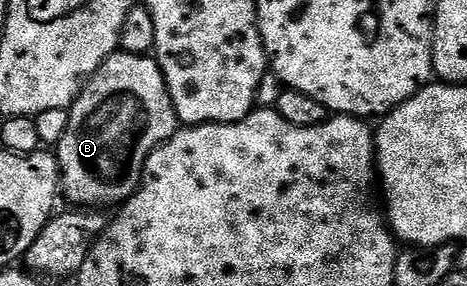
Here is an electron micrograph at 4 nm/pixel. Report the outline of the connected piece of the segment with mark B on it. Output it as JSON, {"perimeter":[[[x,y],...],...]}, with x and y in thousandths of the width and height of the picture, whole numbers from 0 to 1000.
{"perimeter":[[[246,185],[221,213],[210,252],[186,276],[176,322],[146,378],[146,451],[120,517],[124,601],[133,608],[131,678],[167,731],[229,731],[259,717],[296,664],[313,552],[385,451],[381,399],[355,308],[336,203],[321,192]]]}

